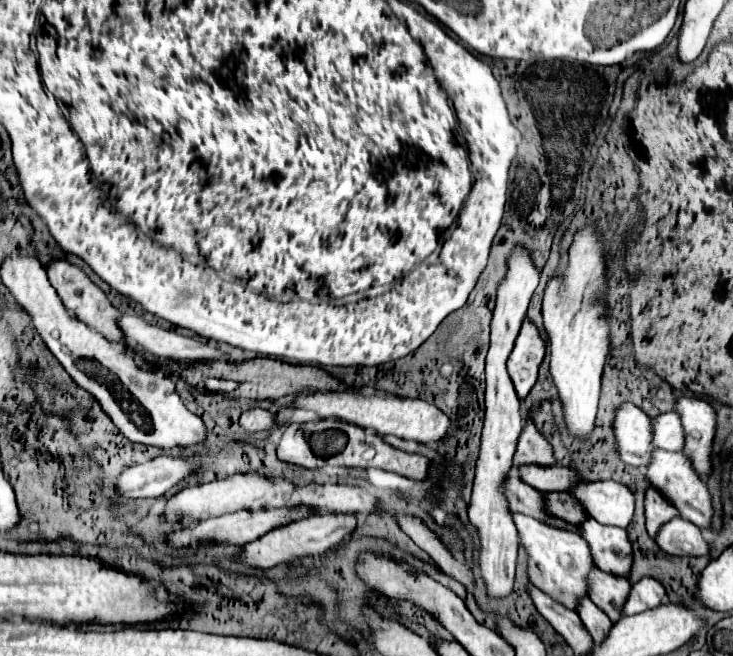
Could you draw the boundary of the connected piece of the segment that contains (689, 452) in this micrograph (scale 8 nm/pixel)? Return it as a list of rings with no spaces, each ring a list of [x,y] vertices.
[[[682,397],[676,401],[676,413],[682,419],[686,431],[684,455],[690,457],[694,469],[700,475],[712,473],[712,439],[716,435],[716,411],[708,401],[698,397]]]

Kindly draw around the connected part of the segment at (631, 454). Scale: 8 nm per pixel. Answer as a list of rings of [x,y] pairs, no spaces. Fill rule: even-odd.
[[[626,403],[616,411],[614,431],[622,461],[636,467],[646,467],[646,461],[650,461],[650,453],[654,453],[656,449],[652,445],[652,419],[642,409]]]

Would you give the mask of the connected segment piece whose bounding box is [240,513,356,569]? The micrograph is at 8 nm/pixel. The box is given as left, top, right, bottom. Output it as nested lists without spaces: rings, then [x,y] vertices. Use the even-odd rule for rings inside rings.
[[[326,513],[326,515],[312,515],[308,519],[290,523],[286,527],[274,529],[270,533],[266,533],[264,537],[246,543],[244,545],[244,553],[242,553],[242,561],[246,561],[250,567],[260,567],[260,569],[268,569],[274,567],[278,563],[286,563],[304,555],[316,555],[322,553],[326,549],[330,549],[332,545],[338,545],[344,537],[348,537],[352,531],[356,529],[356,513]]]

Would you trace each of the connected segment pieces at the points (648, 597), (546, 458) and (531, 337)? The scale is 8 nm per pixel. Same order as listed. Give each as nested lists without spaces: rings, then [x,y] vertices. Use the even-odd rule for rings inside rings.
[[[642,577],[638,583],[632,585],[630,597],[622,609],[622,615],[636,615],[646,609],[654,609],[666,597],[664,585],[654,577]]]
[[[532,421],[524,425],[522,435],[518,439],[518,449],[514,455],[514,469],[518,469],[518,465],[542,465],[542,467],[556,465],[552,445],[544,439],[544,435],[534,427]]]
[[[526,319],[522,321],[518,341],[514,341],[514,349],[506,365],[520,399],[524,399],[530,393],[532,385],[536,383],[542,357],[544,357],[544,339],[540,337],[536,325],[530,319]]]

